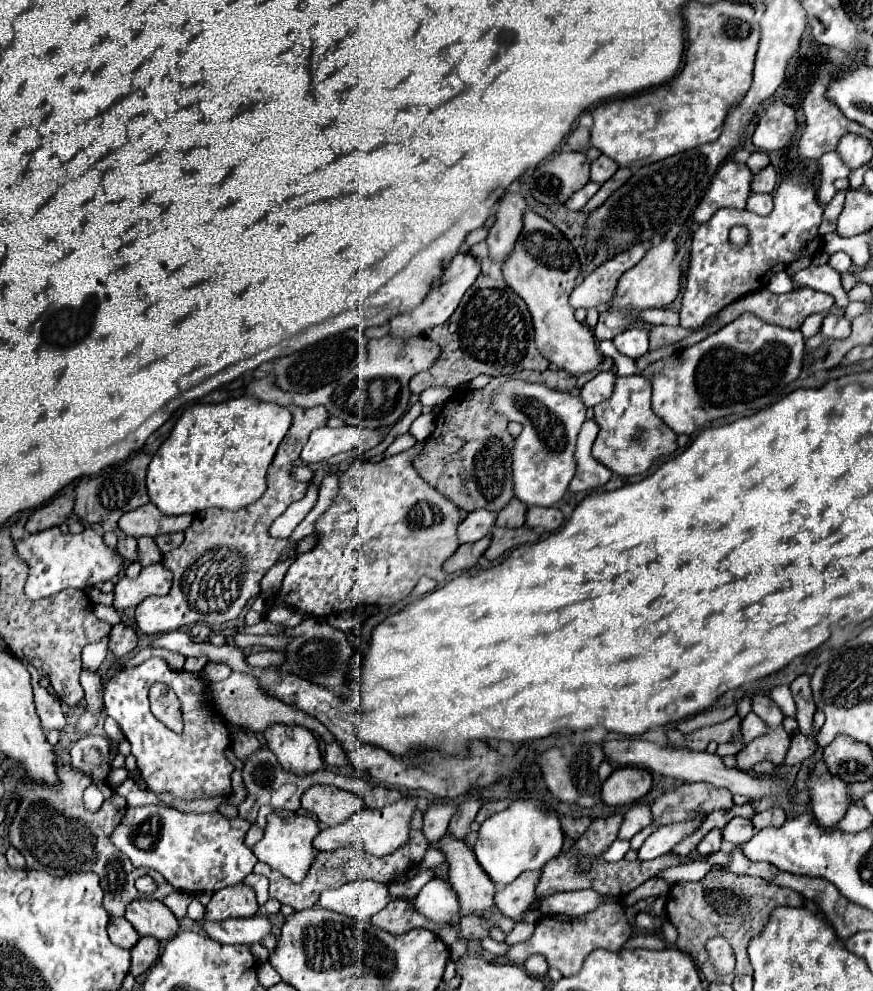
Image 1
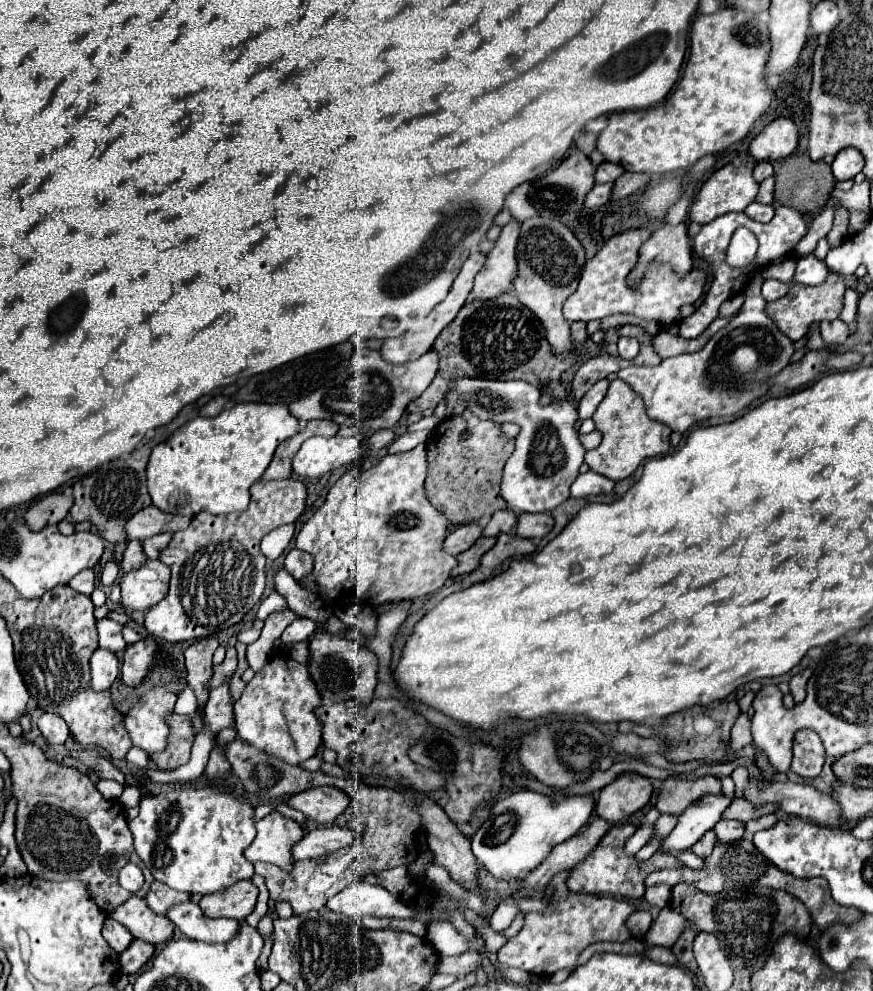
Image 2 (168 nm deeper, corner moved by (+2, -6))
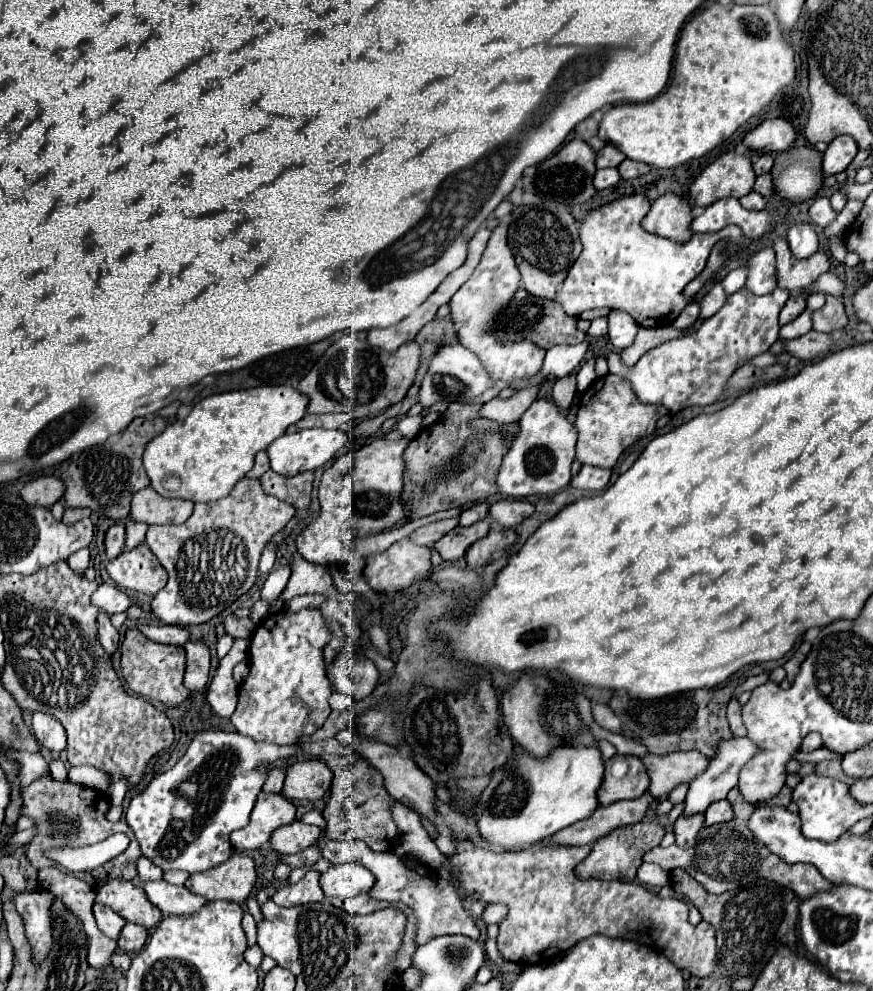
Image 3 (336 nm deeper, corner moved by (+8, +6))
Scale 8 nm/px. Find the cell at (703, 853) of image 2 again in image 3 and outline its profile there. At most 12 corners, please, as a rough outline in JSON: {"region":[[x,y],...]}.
{"region":[[703,814],[679,816],[677,846],[689,848],[703,828]]}

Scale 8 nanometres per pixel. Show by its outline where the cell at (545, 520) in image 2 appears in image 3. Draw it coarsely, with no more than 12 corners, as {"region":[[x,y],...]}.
{"region":[[497,500],[489,516],[513,528],[533,514],[529,500]]}

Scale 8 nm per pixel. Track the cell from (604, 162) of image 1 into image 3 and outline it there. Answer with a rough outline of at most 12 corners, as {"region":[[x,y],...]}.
{"region":[[613,144],[597,152],[597,168],[619,166],[625,154]]}

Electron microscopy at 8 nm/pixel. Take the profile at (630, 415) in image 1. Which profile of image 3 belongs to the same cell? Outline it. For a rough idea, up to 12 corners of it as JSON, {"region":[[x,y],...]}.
{"region":[[615,374],[597,378],[573,422],[577,460],[613,468],[669,414]]}

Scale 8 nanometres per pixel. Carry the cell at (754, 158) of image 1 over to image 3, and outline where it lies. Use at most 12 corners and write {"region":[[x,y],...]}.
{"region":[[763,154],[753,162],[757,176],[767,174],[773,166],[773,158]]}

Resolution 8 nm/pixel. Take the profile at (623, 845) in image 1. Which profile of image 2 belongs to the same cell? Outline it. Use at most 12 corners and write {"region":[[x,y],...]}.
{"region":[[653,826],[639,828],[627,842],[625,854],[639,852],[649,836]]}

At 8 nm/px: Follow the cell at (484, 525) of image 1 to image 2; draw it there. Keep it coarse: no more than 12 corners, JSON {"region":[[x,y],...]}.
{"region":[[479,522],[463,524],[447,536],[449,554],[465,552],[481,534]]}

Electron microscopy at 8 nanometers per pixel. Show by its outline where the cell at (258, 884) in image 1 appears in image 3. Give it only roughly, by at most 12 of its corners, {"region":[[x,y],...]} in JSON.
{"region":[[249,912],[243,916],[247,944],[255,946],[257,928]]}

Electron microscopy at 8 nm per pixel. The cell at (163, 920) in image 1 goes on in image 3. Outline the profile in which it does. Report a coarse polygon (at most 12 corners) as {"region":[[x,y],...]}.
{"region":[[111,878],[95,902],[145,928],[161,922],[137,884]]}

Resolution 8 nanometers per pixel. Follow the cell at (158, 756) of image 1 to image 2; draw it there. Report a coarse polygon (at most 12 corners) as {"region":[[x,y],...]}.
{"region":[[153,686],[123,714],[133,746],[167,748],[177,696]]}

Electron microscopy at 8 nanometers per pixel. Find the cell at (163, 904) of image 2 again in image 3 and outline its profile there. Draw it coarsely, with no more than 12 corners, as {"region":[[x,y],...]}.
{"region":[[149,858],[137,860],[139,882],[163,878],[163,870]]}

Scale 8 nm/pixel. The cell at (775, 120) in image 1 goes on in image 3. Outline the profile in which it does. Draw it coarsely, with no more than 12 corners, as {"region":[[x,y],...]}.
{"region":[[783,118],[765,120],[743,138],[751,150],[785,152],[795,130]]}

